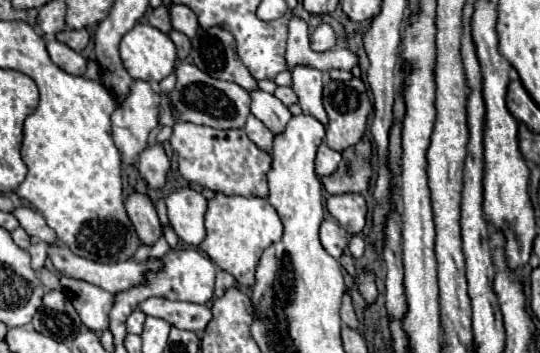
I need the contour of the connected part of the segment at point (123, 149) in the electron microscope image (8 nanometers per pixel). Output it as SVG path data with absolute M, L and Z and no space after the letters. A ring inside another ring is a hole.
M133 80L127 98L123 98L123 102L111 114L111 122L113 122L111 132L115 146L123 156L123 164L133 164L135 158L141 154L141 150L147 146L149 132L159 126L159 106L161 106L161 98L155 92L155 88L151 88L151 84L143 80Z

